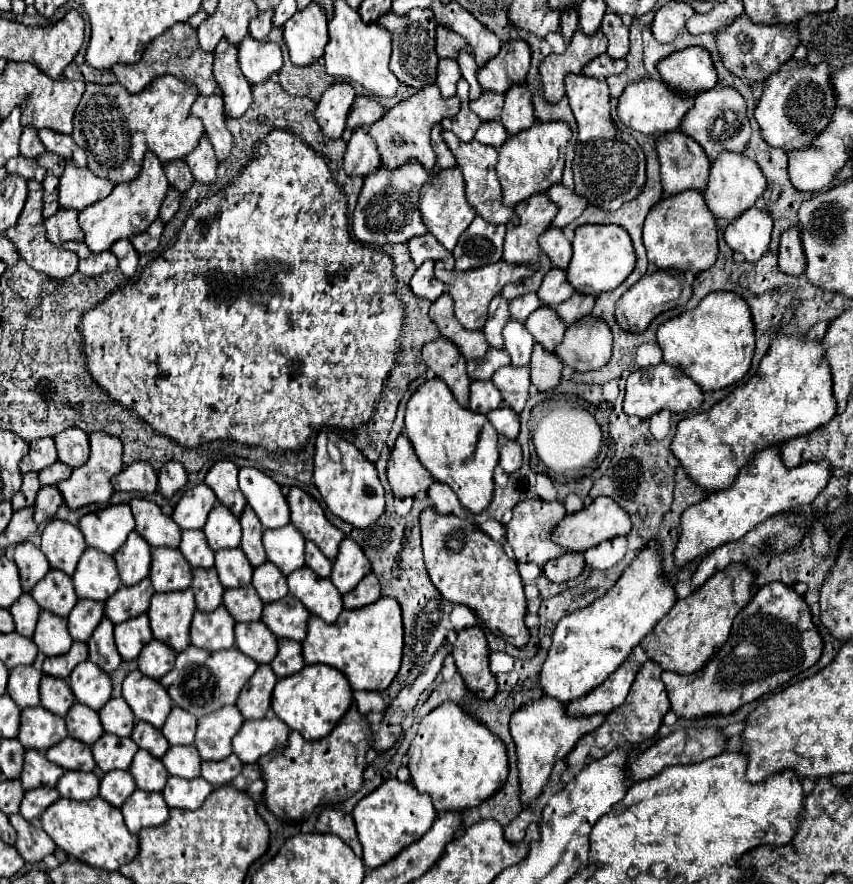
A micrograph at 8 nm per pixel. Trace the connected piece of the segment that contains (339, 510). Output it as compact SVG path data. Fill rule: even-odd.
M324 431L318 435L314 453L314 485L334 515L358 529L370 527L384 513L384 489L374 463L370 463L360 449L342 437L334 437ZM329 437L334 439L335 444L330 442Z

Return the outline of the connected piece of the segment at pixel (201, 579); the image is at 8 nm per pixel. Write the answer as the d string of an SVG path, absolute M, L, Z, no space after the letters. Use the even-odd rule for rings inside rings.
M194 569L192 589L196 595L196 607L200 611L214 611L222 603L224 587L218 581L216 569Z

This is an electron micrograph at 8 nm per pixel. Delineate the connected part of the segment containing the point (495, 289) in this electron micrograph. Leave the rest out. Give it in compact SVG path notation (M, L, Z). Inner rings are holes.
M436 261L436 279L440 279L446 285L446 291L452 295L454 299L454 313L458 317L458 321L466 327L466 329L482 329L484 321L486 321L486 313L488 313L488 303L490 299L502 291L502 287L506 283L514 283L520 281L528 275L532 275L532 267L528 265L510 265L506 261L498 261L498 263L490 263L484 265L480 269L468 269L468 271L448 271L444 267L442 261Z

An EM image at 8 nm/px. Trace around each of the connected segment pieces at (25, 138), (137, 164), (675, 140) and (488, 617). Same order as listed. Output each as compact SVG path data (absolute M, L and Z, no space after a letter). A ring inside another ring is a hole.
M32 125L24 127L22 139L20 139L20 155L24 155L24 157L38 157L42 151L44 151L44 145L40 143L38 131Z
M170 73L156 77L156 81L152 81L140 93L128 93L118 83L112 83L112 85L86 83L84 97L82 97L82 101L80 101L80 105L76 107L76 113L74 113L72 139L86 151L88 167L98 177L114 181L114 185L124 183L124 181L132 181L138 175L138 171L142 167L144 153L148 149L154 151L162 163L168 163L168 161L174 161L174 159L184 159L194 149L194 145L204 135L200 117L192 115L192 111L190 111L196 97L198 97L198 89L194 85L188 85L188 83L180 81L176 75L170 75Z
M680 129L664 133L656 139L660 157L660 177L666 195L676 195L686 189L702 191L708 183L710 161L700 145Z
M434 509L420 513L420 525L426 569L442 597L470 607L494 635L504 637L516 647L524 647L528 641L528 629L524 625L526 597L516 561L506 555L504 545L472 523L456 515L440 515Z

